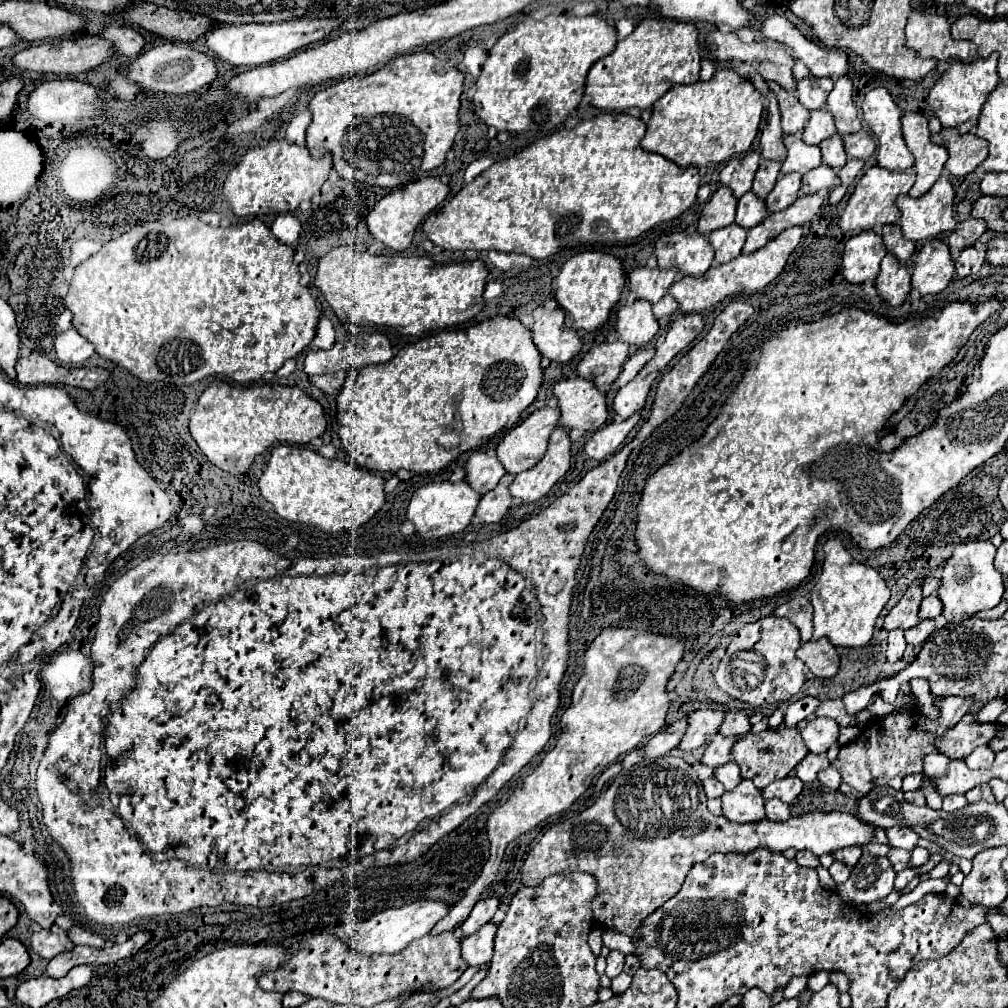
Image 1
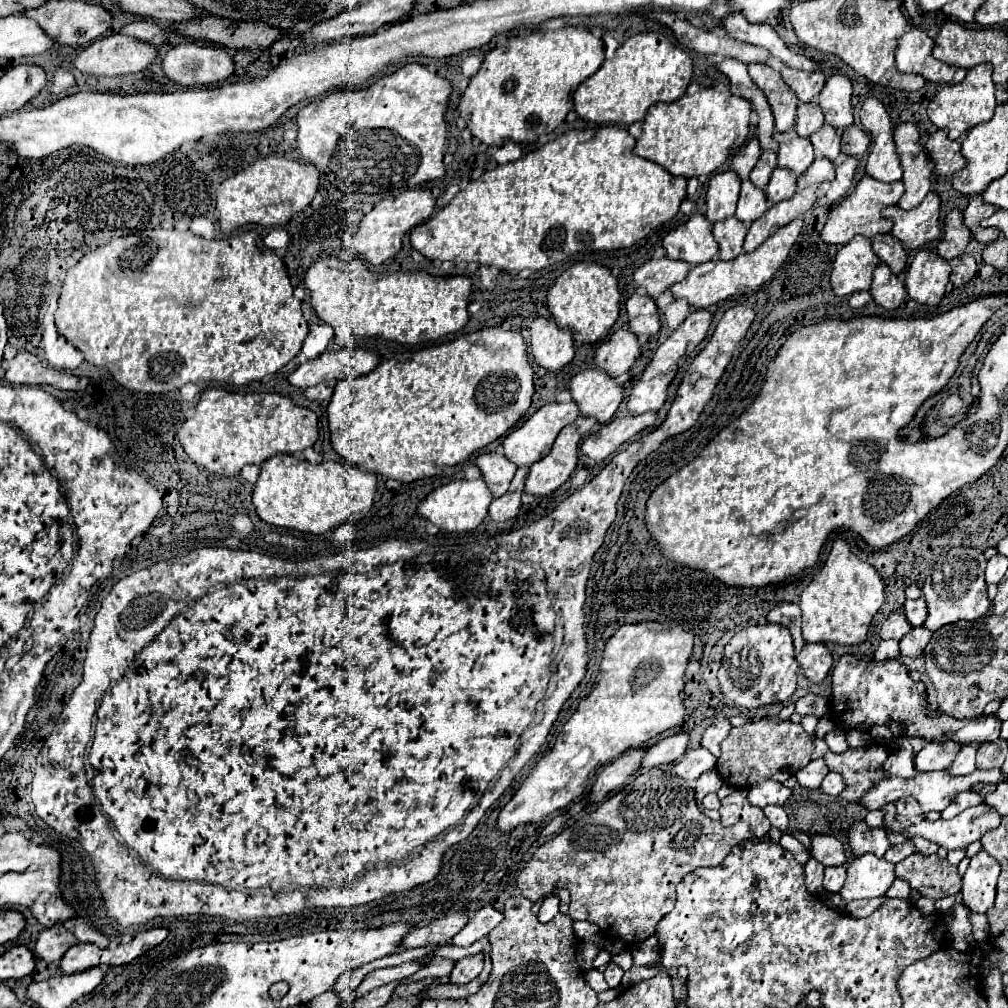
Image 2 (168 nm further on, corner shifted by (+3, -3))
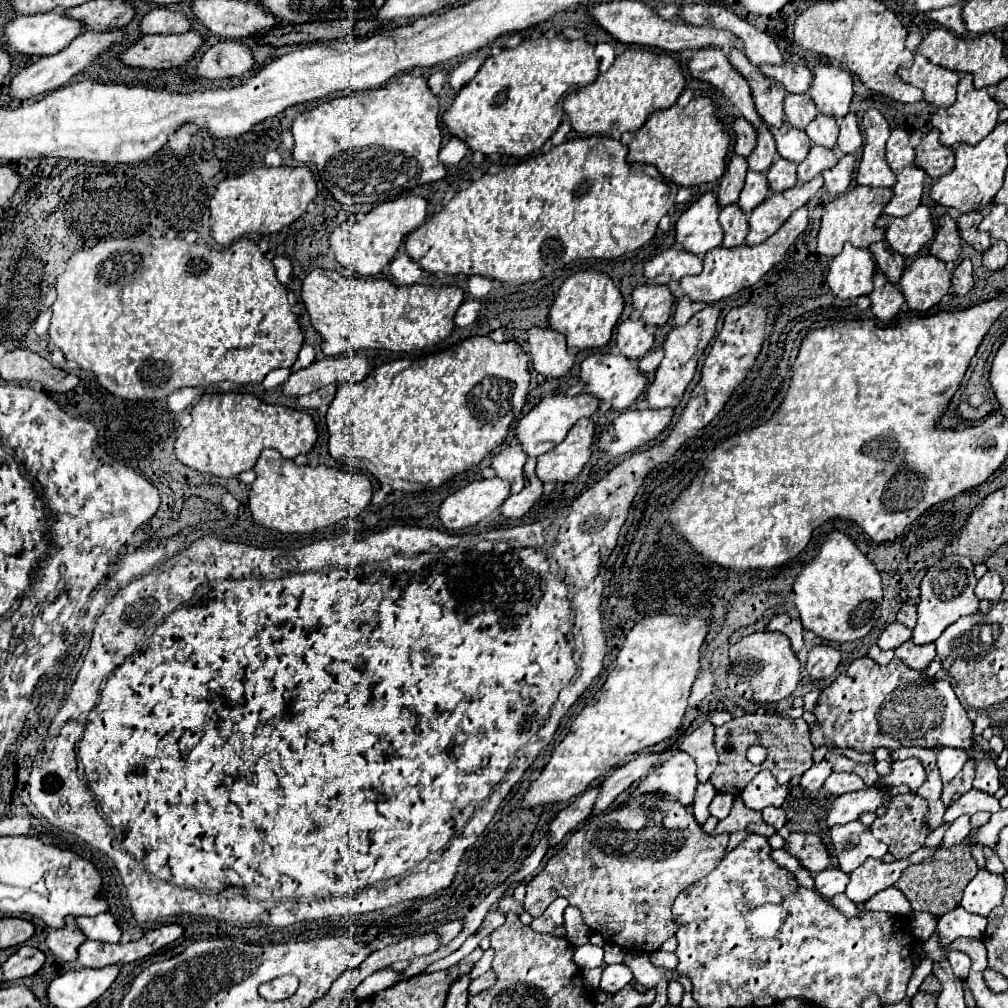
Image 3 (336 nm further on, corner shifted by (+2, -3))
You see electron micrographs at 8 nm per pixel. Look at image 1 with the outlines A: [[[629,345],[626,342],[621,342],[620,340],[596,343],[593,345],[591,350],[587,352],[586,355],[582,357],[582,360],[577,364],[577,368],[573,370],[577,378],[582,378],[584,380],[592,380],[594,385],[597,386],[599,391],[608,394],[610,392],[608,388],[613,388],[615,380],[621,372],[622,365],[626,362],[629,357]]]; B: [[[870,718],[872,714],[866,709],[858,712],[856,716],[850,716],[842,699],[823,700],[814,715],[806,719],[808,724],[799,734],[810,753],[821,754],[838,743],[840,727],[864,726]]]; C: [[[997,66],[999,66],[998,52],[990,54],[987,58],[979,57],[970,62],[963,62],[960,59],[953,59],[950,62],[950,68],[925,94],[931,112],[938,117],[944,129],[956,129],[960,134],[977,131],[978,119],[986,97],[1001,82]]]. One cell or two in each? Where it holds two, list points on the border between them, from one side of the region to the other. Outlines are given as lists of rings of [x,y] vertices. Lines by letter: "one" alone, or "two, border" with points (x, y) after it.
A: one
B: two, border (814, 715), (831, 717), (841, 726)
C: one

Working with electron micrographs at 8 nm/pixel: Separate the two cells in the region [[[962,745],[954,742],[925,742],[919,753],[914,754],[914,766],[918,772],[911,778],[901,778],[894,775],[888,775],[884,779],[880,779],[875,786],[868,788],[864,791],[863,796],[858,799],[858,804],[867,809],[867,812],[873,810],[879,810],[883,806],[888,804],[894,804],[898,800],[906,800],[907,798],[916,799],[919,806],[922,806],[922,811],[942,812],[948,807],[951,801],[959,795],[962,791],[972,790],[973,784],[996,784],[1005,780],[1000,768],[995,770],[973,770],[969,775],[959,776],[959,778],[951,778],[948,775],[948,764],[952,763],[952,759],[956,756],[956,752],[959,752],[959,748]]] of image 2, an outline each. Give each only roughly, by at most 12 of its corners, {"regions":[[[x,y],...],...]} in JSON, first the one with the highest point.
{"regions":[[[925,742],[914,754],[918,774],[944,771],[962,745]],[[1000,768],[951,778],[947,770],[888,775],[864,791],[867,812],[907,798],[942,812],[973,784],[1005,780]]]}

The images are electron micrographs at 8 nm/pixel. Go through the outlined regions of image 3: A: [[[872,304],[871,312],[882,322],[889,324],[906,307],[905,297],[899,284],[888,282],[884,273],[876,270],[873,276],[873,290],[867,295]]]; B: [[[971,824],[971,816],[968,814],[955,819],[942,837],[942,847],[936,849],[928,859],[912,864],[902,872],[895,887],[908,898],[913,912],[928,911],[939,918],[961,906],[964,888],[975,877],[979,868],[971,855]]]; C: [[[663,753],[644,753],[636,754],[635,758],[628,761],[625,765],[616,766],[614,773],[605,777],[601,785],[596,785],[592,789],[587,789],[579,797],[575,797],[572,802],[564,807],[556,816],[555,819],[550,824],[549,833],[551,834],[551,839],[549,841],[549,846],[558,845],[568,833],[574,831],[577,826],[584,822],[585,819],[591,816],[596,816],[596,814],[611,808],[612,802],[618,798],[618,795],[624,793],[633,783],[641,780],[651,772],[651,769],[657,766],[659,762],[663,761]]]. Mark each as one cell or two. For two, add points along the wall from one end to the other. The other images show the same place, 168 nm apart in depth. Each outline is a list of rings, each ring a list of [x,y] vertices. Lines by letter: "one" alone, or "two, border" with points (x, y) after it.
A: one
B: two, border (968, 836), (953, 846), (942, 848)
C: two, border (601, 785), (599, 794), (590, 811), (591, 815)

